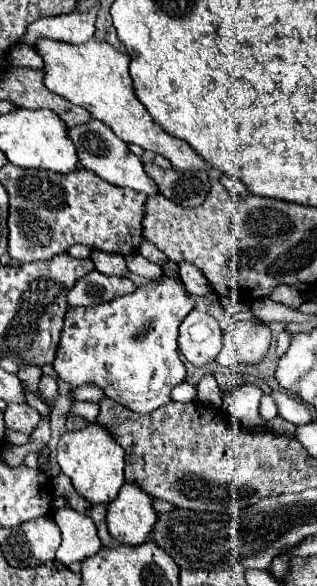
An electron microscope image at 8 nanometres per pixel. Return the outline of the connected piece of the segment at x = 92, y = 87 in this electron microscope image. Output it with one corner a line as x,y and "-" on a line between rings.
40,39
36,51
44,59
44,85
56,95
68,99
70,103
84,107
90,115
106,123
122,141
136,143
156,155
164,155
174,171
210,171
210,165
182,139
166,133
146,111
146,107
136,99
132,79
130,79
130,57
116,51
106,41
90,39
84,45
68,45
62,41

